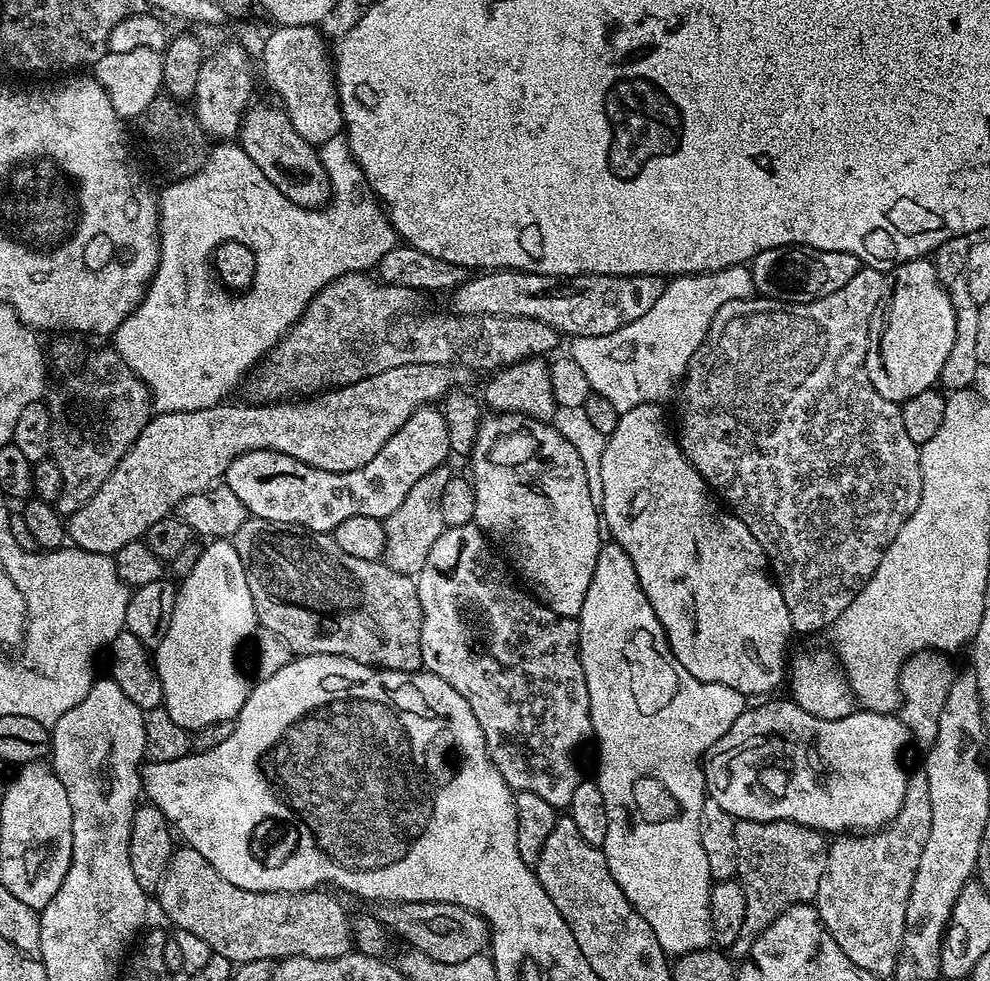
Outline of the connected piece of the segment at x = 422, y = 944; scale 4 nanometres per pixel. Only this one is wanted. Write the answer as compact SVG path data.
M380 902L375 905L374 913L393 937L401 936L409 949L430 954L430 958L439 964L466 962L466 958L481 955L490 944L488 923L466 906L450 902Z

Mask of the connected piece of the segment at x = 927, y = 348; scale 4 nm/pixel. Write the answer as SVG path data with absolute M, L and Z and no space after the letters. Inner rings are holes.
M921 258L900 264L894 269L893 278L890 280L890 299L888 304L888 317L880 328L880 333L875 333L874 342L869 343L866 370L870 374L870 382L874 382L874 390L882 394L882 398L890 398L890 402L902 405L905 400L926 390L936 388L942 366L954 346L956 333L956 315L954 302L950 298L948 289L940 280L940 275L935 263L931 259Z

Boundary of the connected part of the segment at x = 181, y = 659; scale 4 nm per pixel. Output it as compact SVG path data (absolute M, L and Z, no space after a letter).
M216 538L211 542L205 543L200 549L198 562L194 562L194 570L190 570L190 574L179 581L176 589L176 601L174 602L174 614L170 614L170 630L166 630L166 638L162 638L162 642L155 645L154 648L156 673L162 682L162 694L164 695L162 707L170 714L170 718L174 718L174 722L178 722L178 726L189 730L195 730L202 726L210 726L214 722L222 722L223 720L235 721L250 691L249 681L244 681L243 674L236 669L236 651L239 650L240 643L242 643L252 631L257 631L257 628L256 603L250 594L250 586L246 582L246 570L242 566L242 558L238 558L238 550L234 550L232 541L228 538Z

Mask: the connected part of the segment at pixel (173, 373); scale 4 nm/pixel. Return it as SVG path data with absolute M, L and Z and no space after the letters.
M341 134L330 138L330 142L319 145L318 148L320 161L326 170L330 185L330 199L323 208L303 208L290 202L290 198L286 198L286 194L282 194L278 186L274 186L274 182L270 182L270 178L266 178L266 174L262 174L258 166L254 166L250 154L246 154L246 150L242 150L239 143L220 142L215 146L217 148L213 150L208 165L206 165L206 160L199 170L183 178L173 179L173 184L164 193L162 191L159 193L160 261L156 267L156 273L152 276L152 281L148 284L147 292L140 300L140 305L124 319L114 333L115 351L120 353L120 357L130 366L130 370L136 372L140 381L148 386L148 391L152 394L152 407L157 413L202 410L221 403L227 397L224 395L235 386L240 375L244 371L247 373L253 366L259 365L260 361L275 348L276 343L300 321L300 316L310 301L326 285L340 276L345 276L348 272L375 269L380 259L398 246L398 237L392 229L392 223L388 221L388 213L376 199L376 193L368 187L364 172L350 150L347 135Z

